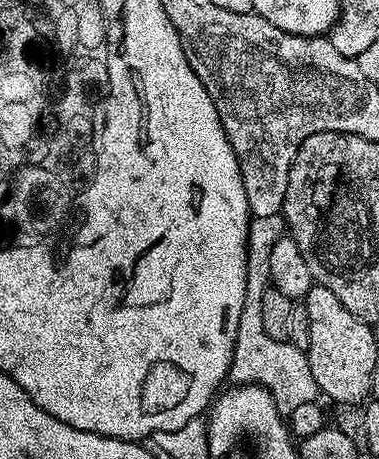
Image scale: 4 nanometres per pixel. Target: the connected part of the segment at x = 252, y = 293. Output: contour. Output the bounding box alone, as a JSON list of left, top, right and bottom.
[229,214,320,415]

